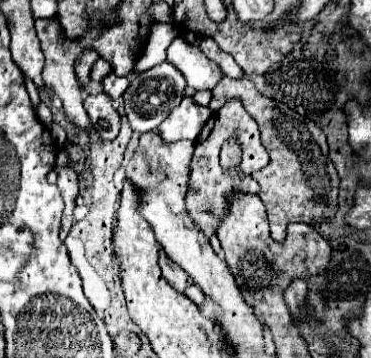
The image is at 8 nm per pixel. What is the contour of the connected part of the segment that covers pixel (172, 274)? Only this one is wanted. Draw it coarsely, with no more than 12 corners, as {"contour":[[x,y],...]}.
{"contour":[[163,251],[159,265],[163,277],[177,291],[193,285],[193,279],[185,275]]}

